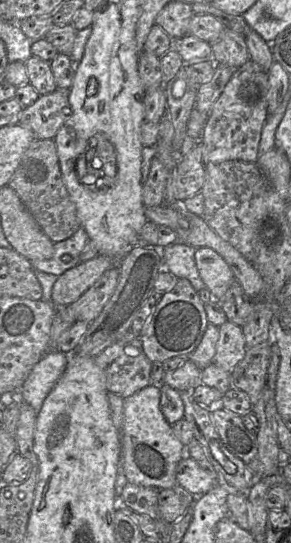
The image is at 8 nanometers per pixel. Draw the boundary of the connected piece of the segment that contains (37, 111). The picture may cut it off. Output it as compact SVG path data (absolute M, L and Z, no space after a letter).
M57 88L49 94L40 95L33 104L23 108L19 124L32 131L35 139L54 139L71 114L69 91Z

